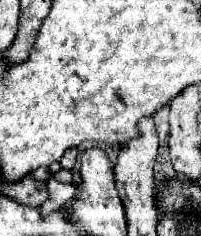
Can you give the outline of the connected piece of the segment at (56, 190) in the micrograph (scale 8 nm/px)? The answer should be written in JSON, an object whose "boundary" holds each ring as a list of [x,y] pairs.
{"boundary":[[[50,178],[47,182],[49,199],[40,207],[42,216],[47,216],[51,212],[58,210],[65,203],[70,201],[76,192],[73,183],[62,183],[53,179],[54,178]]]}

